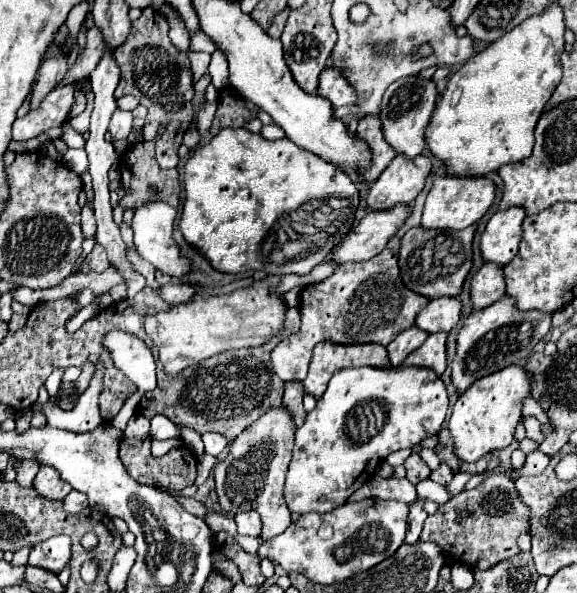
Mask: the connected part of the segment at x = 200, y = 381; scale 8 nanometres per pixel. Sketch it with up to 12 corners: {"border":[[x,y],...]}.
{"border":[[299,331],[223,351],[157,387],[137,411],[233,441],[273,407],[283,381],[269,355]]}

